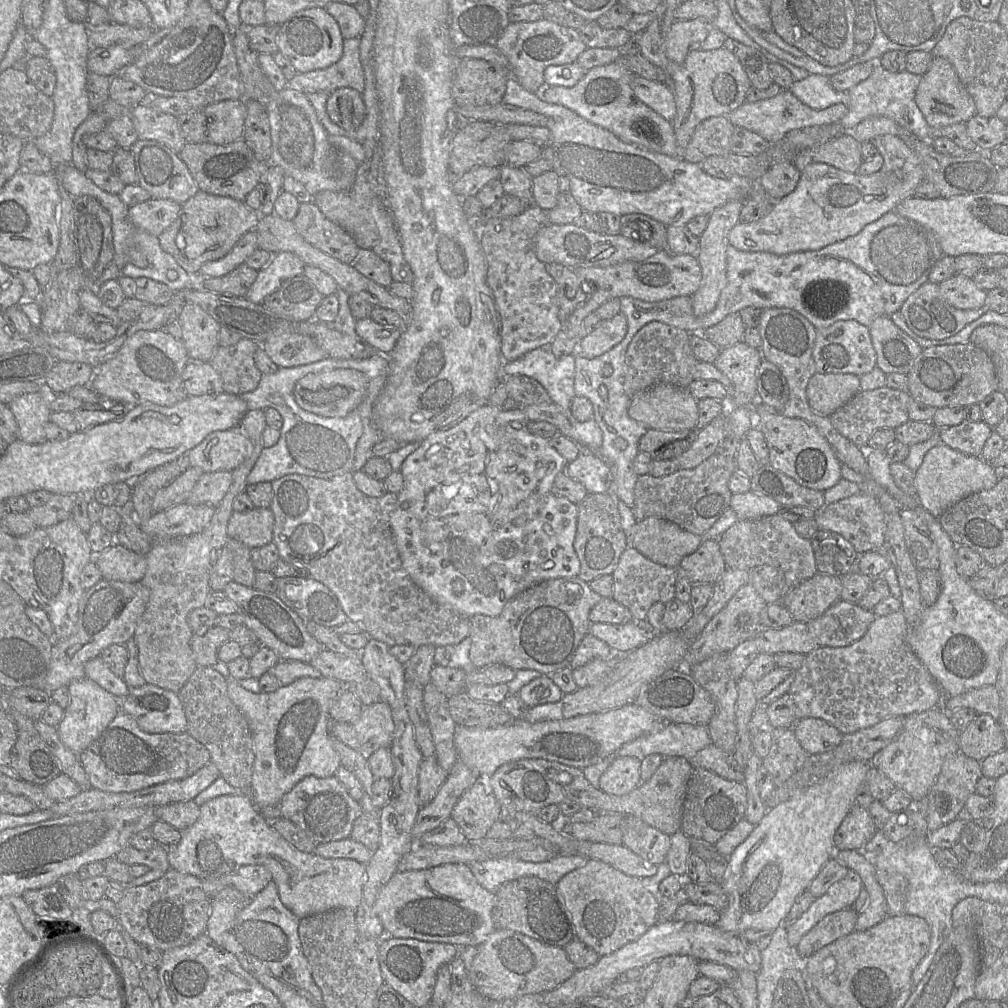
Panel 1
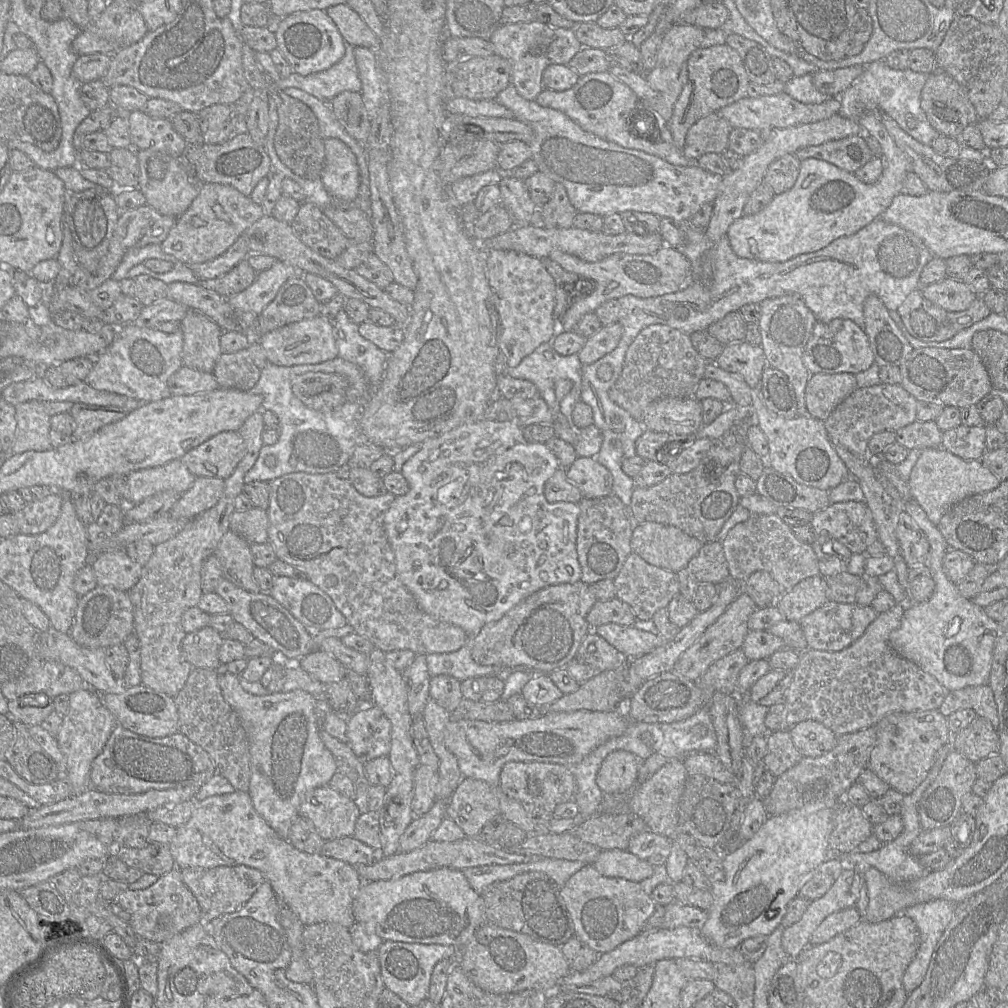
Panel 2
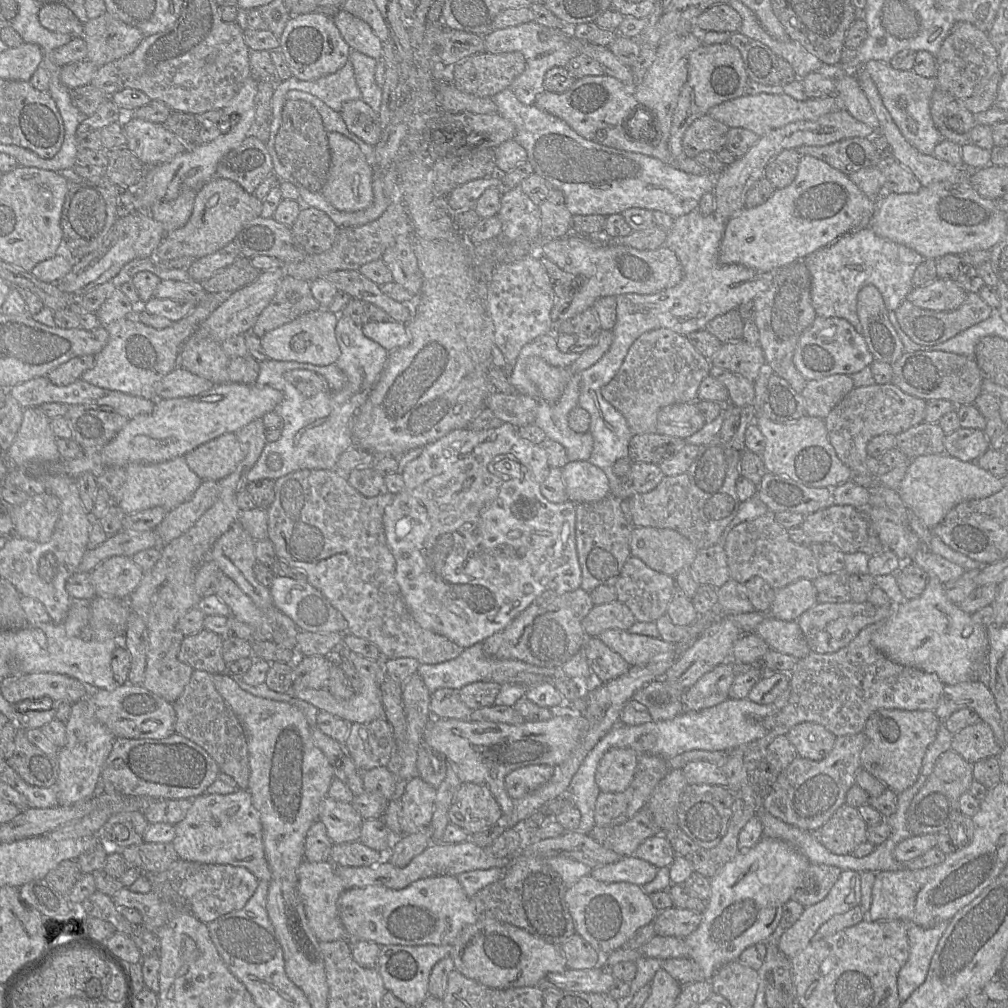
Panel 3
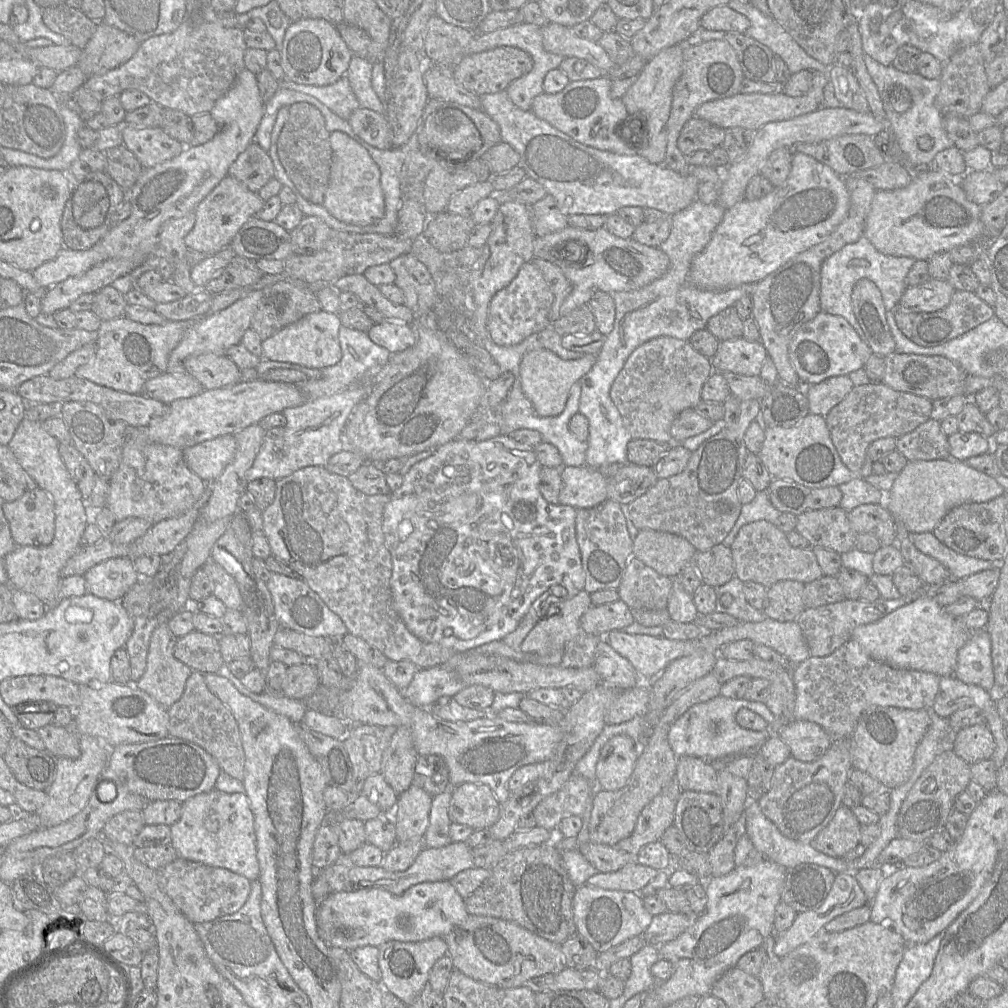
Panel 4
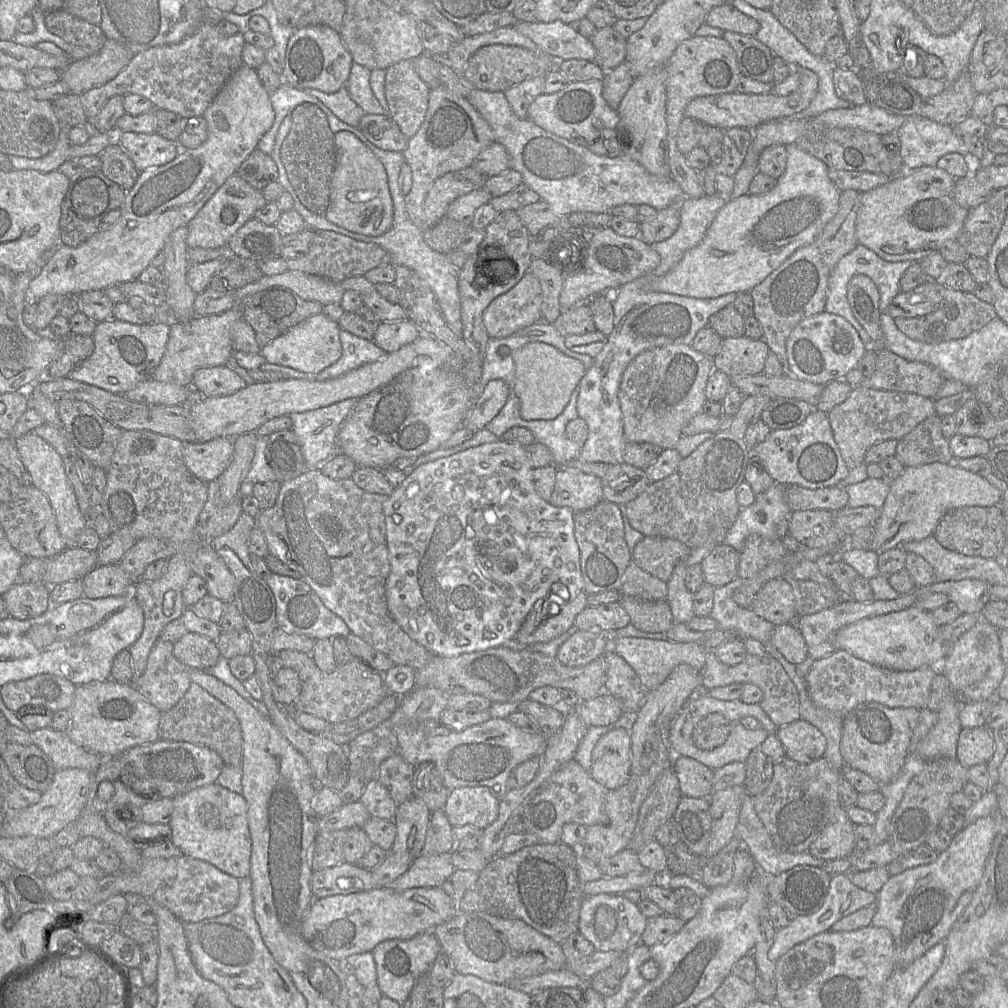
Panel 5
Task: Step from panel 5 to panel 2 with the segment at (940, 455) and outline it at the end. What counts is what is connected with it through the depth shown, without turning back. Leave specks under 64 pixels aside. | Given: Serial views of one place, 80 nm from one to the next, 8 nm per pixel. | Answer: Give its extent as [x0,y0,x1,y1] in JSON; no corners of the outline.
[895,421,943,449]

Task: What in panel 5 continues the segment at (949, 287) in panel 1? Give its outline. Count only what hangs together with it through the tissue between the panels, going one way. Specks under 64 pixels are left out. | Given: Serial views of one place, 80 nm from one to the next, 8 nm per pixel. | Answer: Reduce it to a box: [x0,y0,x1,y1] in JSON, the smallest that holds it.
[885,279,941,319]

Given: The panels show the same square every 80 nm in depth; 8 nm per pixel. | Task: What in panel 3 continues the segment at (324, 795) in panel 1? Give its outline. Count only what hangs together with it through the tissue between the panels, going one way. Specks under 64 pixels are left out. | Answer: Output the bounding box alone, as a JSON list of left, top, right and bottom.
[318,796,363,844]

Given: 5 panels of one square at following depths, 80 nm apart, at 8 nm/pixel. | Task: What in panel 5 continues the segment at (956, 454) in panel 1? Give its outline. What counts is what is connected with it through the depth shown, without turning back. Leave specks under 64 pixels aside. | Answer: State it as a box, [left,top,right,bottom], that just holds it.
[871,462,1003,553]

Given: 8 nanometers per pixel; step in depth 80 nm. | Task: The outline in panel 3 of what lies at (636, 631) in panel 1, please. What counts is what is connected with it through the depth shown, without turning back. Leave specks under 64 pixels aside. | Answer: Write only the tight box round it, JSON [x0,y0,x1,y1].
[597,628,673,666]

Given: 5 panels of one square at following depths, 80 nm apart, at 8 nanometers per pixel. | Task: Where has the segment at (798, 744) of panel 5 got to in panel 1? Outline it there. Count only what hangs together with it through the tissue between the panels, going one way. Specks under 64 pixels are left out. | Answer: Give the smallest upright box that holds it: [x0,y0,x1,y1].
[793,718,843,755]

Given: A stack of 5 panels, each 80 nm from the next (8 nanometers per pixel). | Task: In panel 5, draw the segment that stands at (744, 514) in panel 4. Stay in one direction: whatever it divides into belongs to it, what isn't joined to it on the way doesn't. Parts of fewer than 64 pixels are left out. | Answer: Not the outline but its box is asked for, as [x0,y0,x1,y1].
[723,483,791,553]

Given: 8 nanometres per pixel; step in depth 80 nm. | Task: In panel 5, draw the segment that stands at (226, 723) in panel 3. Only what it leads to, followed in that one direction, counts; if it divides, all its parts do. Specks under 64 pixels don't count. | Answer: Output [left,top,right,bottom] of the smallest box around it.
[159,682,243,768]

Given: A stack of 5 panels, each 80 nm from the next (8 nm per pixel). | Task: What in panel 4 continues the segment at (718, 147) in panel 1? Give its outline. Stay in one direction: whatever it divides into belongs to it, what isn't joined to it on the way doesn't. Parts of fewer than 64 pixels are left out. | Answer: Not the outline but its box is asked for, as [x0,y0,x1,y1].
[677,116,724,156]

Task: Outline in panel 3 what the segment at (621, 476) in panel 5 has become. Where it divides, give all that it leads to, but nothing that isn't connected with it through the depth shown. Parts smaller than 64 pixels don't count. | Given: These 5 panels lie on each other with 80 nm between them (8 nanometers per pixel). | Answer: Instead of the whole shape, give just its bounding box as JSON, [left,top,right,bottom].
[613,462,665,500]

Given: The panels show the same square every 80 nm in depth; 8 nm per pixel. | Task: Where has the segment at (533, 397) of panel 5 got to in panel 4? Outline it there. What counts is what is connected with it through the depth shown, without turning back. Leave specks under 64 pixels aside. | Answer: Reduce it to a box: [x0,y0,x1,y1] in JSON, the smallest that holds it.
[520,349,597,417]

